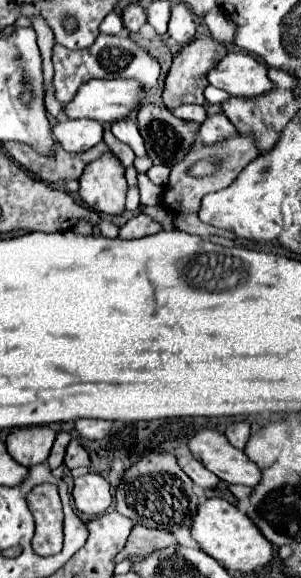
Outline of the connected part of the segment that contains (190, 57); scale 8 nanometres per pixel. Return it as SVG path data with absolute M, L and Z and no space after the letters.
M203 34L195 40L191 40L189 44L185 44L173 58L171 70L165 78L165 90L163 90L163 104L167 110L175 110L181 104L203 104L205 96L203 90L209 84L205 78L205 70L209 70L209 66L213 66L215 62L219 62L223 56L227 54L227 46L219 40L215 40L211 34Z

